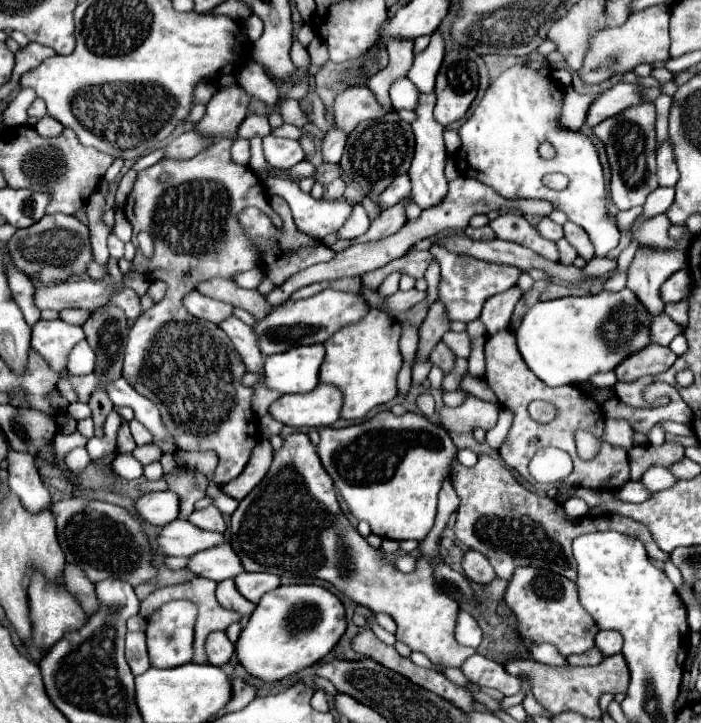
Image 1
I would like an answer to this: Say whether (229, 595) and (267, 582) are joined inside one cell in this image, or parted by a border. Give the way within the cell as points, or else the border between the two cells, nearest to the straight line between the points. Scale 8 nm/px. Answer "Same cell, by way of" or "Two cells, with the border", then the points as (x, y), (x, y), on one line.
Two cells, with the border (234, 579), (237, 590), (247, 600), (256, 605)

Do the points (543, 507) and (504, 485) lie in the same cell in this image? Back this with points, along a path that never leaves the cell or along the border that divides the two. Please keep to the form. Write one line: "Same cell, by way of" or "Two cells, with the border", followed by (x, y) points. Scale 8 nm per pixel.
Same cell, by way of (542, 511)

